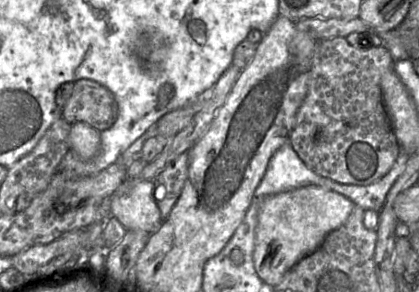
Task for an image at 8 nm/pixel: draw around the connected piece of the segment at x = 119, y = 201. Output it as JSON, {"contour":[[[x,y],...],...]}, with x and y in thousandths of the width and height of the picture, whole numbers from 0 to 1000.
{"contour":[[[368,616],[303,623],[286,654],[263,675],[263,740],[279,747],[303,788],[344,791],[363,801],[389,764],[372,692]]]}

